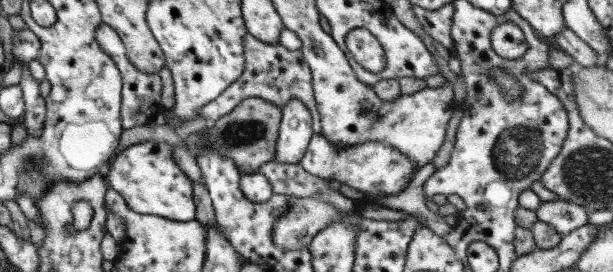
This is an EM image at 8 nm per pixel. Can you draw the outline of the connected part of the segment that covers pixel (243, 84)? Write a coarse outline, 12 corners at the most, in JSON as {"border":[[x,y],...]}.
{"border":[[243,37],[245,67],[201,109],[217,121],[255,97],[281,109],[299,101],[321,133],[311,69],[279,41]]}

